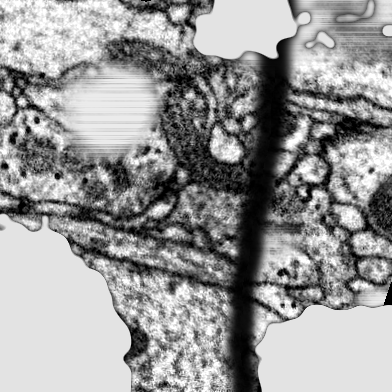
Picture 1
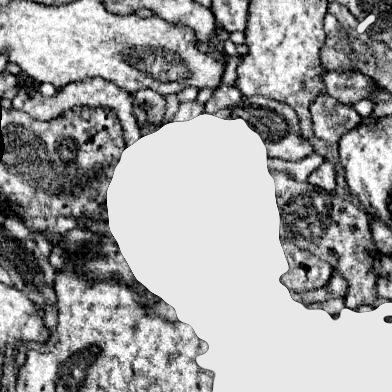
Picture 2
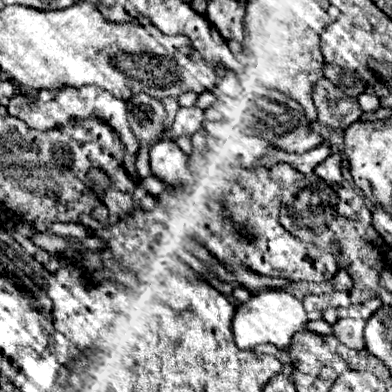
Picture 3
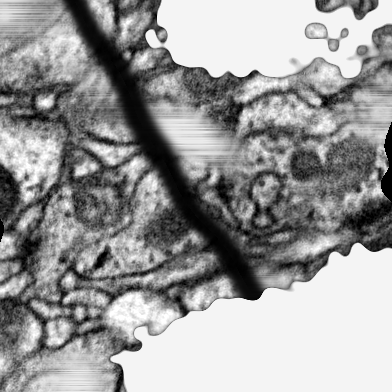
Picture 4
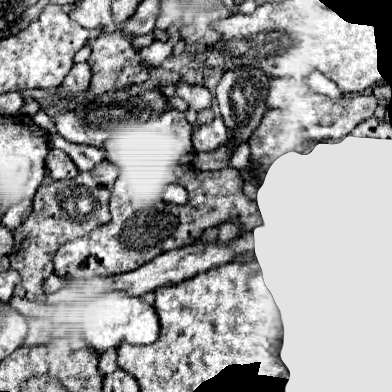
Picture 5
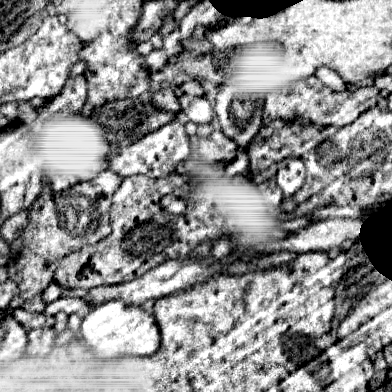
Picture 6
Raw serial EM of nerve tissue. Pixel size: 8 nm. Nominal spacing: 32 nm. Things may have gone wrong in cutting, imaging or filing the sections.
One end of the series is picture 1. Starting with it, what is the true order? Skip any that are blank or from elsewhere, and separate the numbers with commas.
1, 5, 6, 4, 3, 2

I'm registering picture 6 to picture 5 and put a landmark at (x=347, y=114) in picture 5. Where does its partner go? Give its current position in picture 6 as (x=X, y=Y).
(x=349, y=104)

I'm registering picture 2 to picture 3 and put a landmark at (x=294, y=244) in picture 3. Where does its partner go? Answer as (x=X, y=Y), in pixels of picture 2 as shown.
(x=290, y=251)

